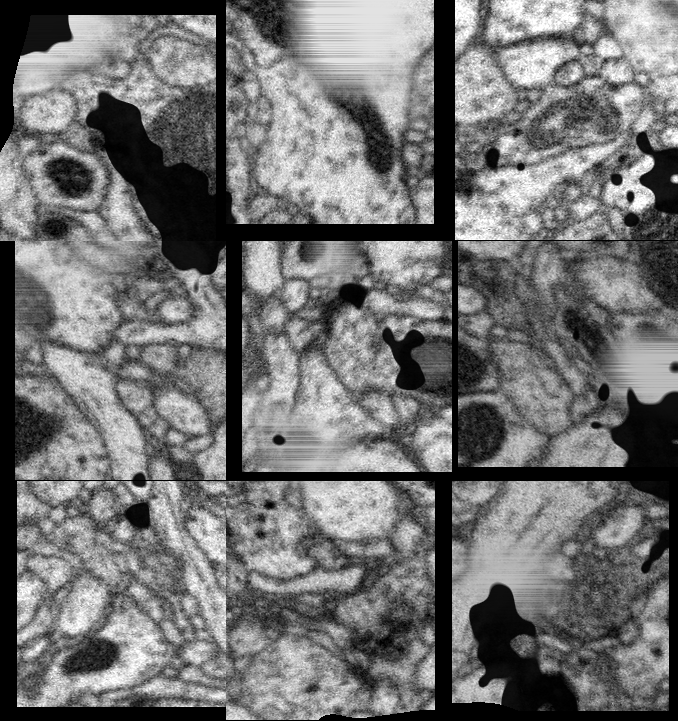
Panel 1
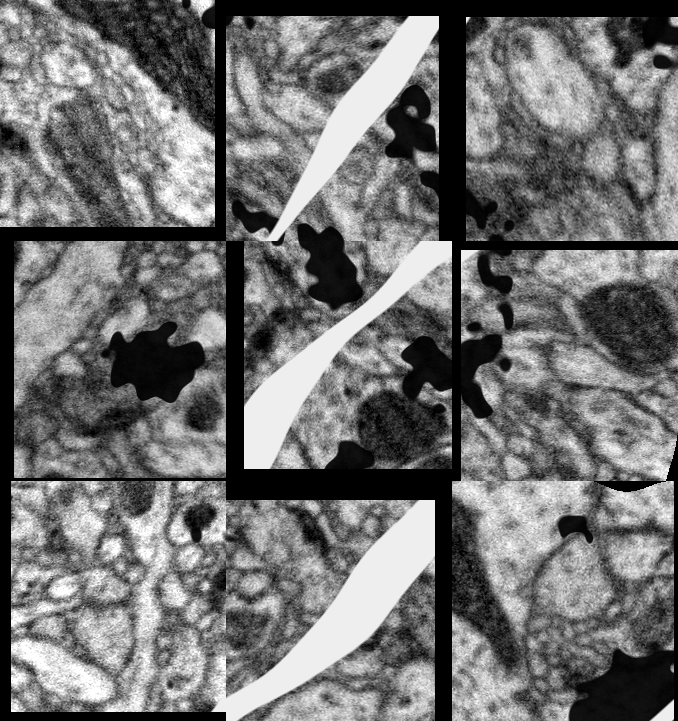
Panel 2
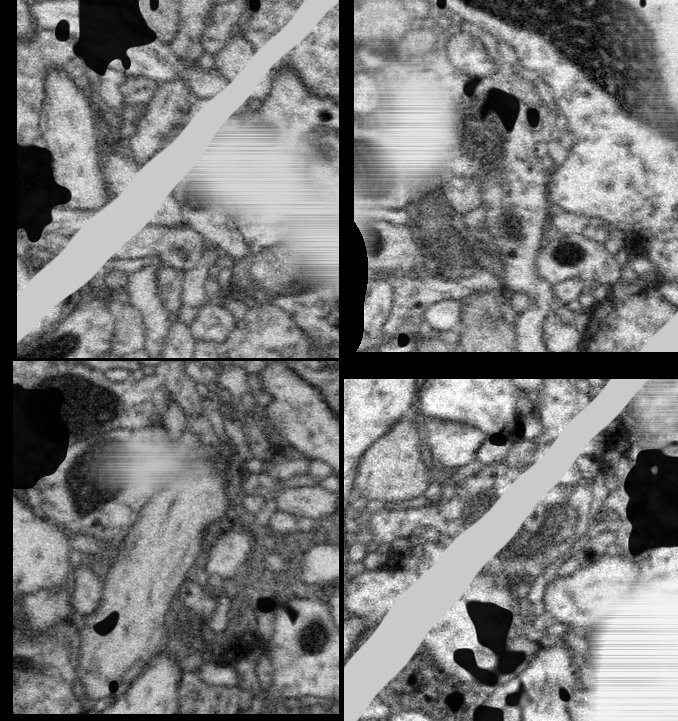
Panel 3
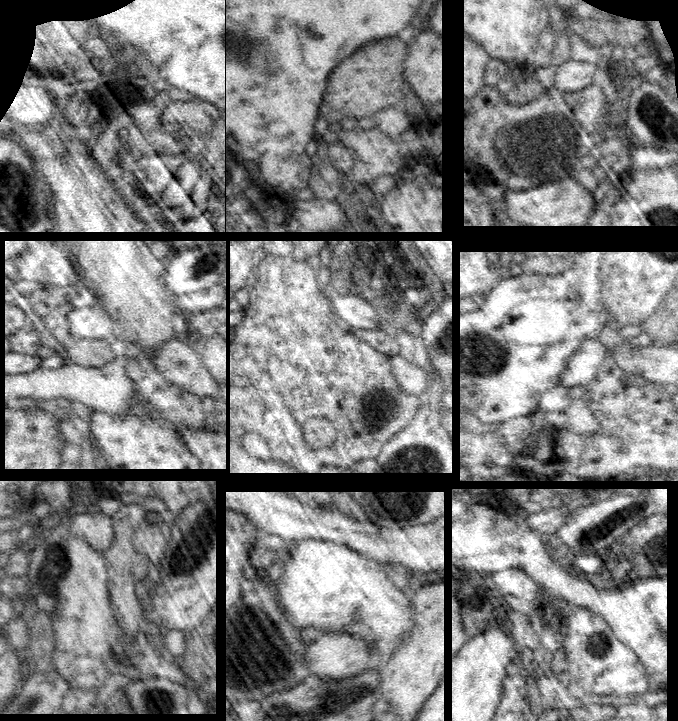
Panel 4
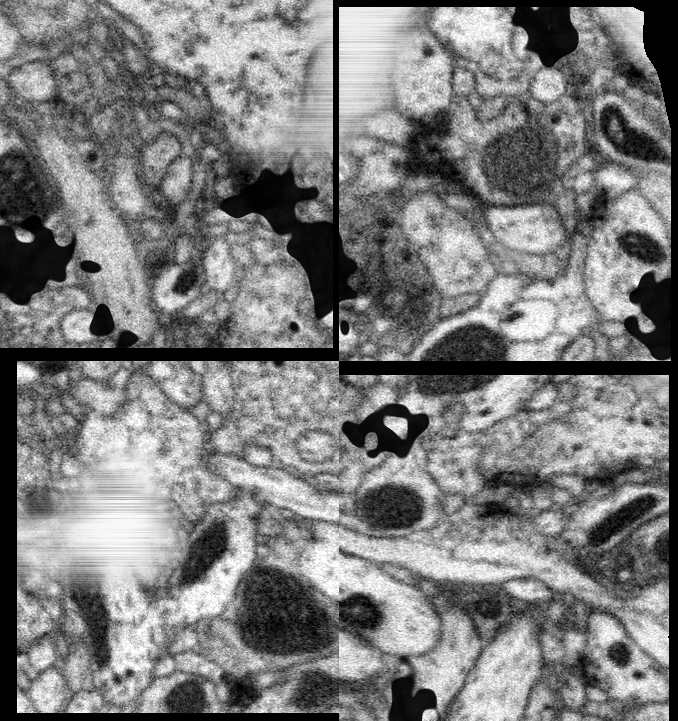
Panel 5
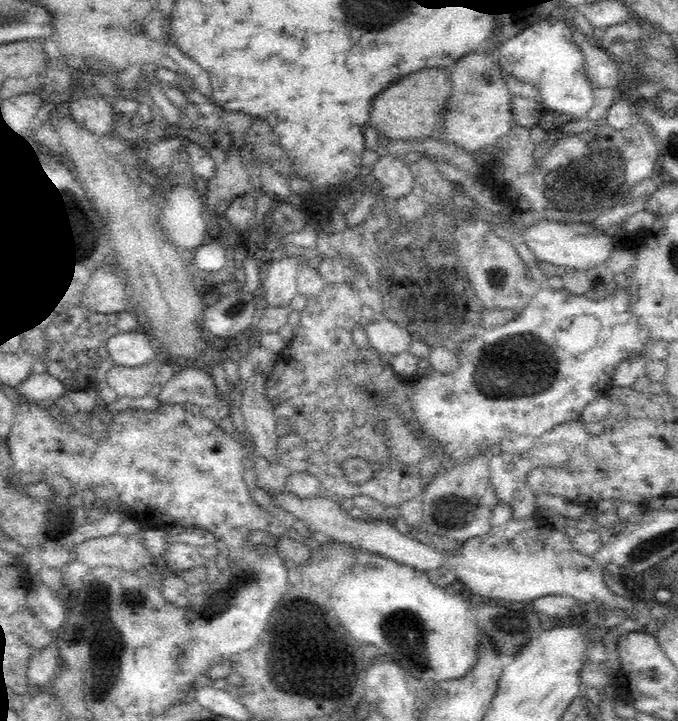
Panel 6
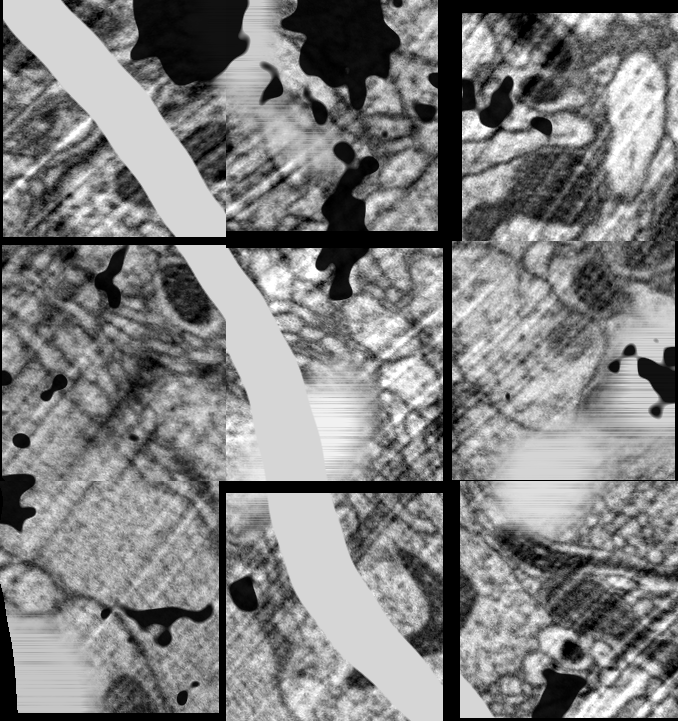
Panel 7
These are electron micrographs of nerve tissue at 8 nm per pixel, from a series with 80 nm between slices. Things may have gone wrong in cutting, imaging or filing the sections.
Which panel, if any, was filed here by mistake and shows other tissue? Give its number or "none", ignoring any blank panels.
7

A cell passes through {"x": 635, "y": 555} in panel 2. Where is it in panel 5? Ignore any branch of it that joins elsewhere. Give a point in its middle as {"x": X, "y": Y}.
{"x": 422, "y": 83}

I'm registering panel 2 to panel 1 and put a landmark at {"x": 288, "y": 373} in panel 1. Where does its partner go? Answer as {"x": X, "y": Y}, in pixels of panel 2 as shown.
{"x": 188, "y": 640}

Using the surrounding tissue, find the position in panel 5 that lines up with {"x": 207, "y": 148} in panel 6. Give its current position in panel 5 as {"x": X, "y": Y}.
{"x": 146, "y": 111}

